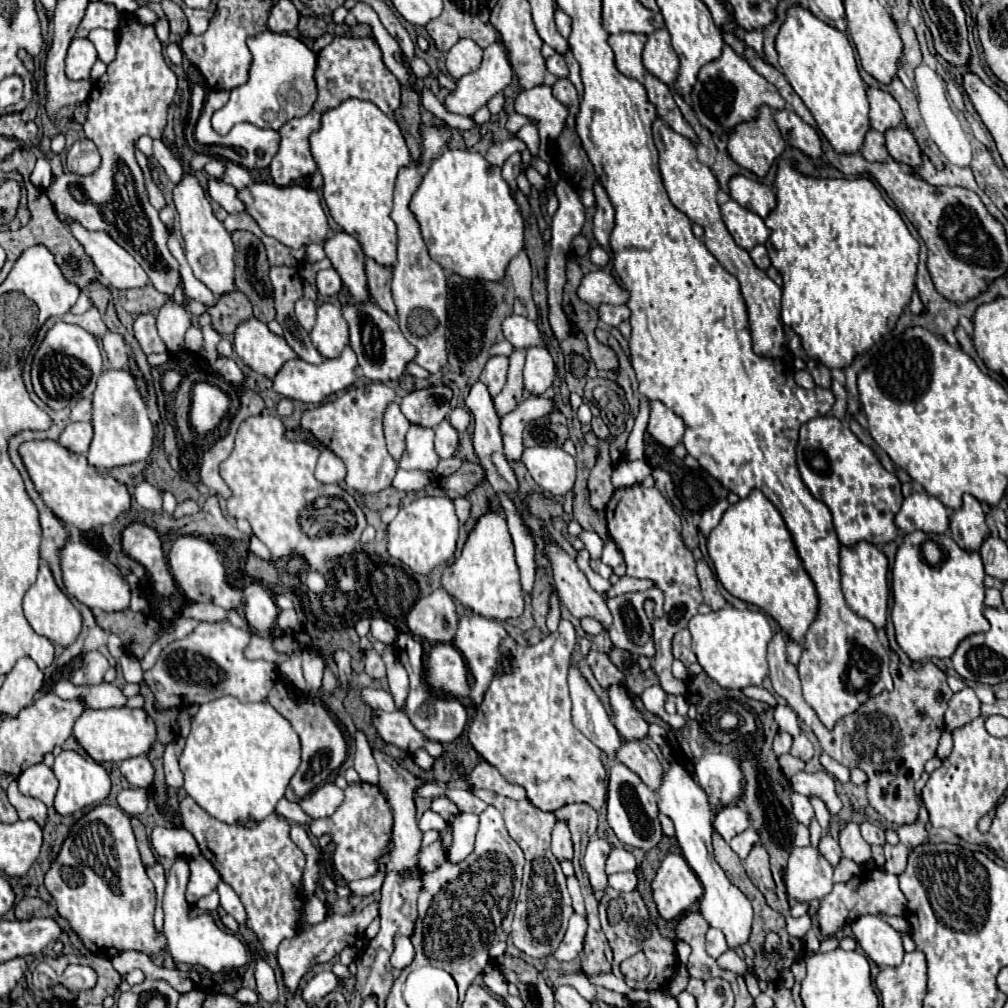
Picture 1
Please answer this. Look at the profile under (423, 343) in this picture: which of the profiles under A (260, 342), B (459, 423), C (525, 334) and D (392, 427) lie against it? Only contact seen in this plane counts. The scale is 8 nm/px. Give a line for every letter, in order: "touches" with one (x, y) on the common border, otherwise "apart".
A: apart
B: apart
C: apart
D: apart

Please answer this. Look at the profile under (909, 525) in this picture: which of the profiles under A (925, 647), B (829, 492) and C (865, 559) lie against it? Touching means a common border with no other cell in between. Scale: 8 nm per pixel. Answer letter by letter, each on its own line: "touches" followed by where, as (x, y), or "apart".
A: touches (924, 532)
B: touches (896, 514)
C: apart

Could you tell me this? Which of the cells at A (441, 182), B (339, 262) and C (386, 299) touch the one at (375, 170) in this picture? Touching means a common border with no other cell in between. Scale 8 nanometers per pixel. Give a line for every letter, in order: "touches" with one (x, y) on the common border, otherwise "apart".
A: apart
B: touches (356, 241)
C: touches (378, 262)

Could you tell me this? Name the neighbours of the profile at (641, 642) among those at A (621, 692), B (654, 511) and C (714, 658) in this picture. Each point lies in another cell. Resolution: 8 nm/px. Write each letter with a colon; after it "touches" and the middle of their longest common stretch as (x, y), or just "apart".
A: apart
B: touches (652, 638)
C: apart

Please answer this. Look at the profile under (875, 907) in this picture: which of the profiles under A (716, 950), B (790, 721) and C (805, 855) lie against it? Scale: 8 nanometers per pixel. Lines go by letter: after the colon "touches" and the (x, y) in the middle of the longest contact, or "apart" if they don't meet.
A: apart
B: apart
C: touches (827, 893)

